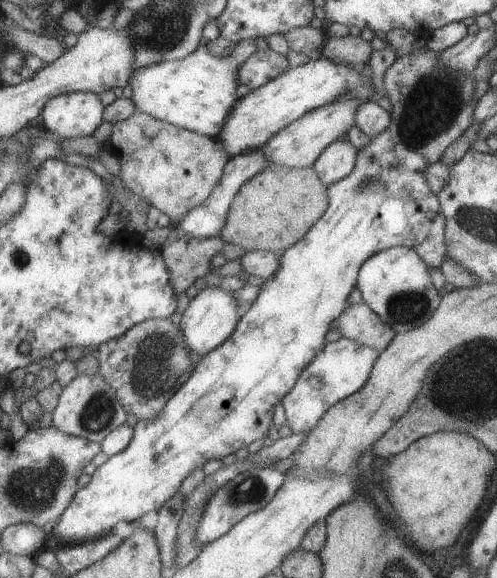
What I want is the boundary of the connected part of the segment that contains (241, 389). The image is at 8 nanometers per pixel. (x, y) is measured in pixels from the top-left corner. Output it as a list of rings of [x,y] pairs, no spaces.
[[[424,49],[419,52],[408,53],[408,55],[402,55],[397,57],[397,59],[386,69],[384,85],[386,88],[387,97],[392,102],[392,112],[390,126],[386,127],[380,135],[372,138],[370,143],[362,149],[358,150],[358,159],[356,159],[355,167],[352,173],[340,181],[327,187],[328,195],[328,208],[324,215],[316,221],[316,224],[296,243],[292,245],[289,249],[284,251],[284,255],[280,256],[280,267],[278,271],[264,281],[260,289],[256,301],[252,303],[252,307],[248,309],[246,314],[240,319],[238,325],[234,332],[224,343],[219,347],[216,347],[212,352],[206,354],[202,357],[196,364],[196,368],[192,371],[190,379],[168,399],[168,403],[164,405],[164,409],[158,411],[156,417],[152,419],[140,419],[136,423],[136,427],[133,429],[132,441],[128,447],[124,449],[121,453],[117,455],[110,456],[108,461],[103,465],[100,465],[94,471],[92,475],[92,480],[86,487],[76,491],[74,497],[72,497],[72,502],[64,509],[64,513],[60,515],[60,521],[56,523],[56,527],[52,529],[55,538],[59,539],[61,544],[66,545],[82,545],[86,541],[92,541],[92,539],[100,538],[100,535],[104,535],[104,531],[113,530],[116,523],[119,521],[125,521],[129,523],[135,523],[140,521],[150,511],[160,511],[160,507],[176,495],[176,491],[181,490],[184,479],[195,471],[196,469],[203,469],[204,465],[210,461],[210,459],[224,459],[227,455],[232,453],[237,453],[243,448],[247,448],[252,442],[259,439],[265,439],[268,434],[268,429],[270,429],[270,424],[273,423],[272,417],[274,415],[274,407],[278,403],[282,402],[284,395],[288,395],[288,391],[292,391],[292,387],[296,384],[296,379],[300,377],[300,373],[304,370],[304,367],[308,363],[312,363],[312,359],[316,359],[316,353],[320,349],[324,348],[326,344],[326,335],[331,328],[334,328],[334,323],[336,319],[340,317],[340,313],[349,307],[348,297],[350,296],[350,291],[354,289],[357,285],[358,275],[362,263],[367,261],[372,255],[380,253],[380,251],[402,246],[408,247],[416,251],[417,255],[428,265],[428,268],[440,269],[446,260],[446,243],[444,241],[444,227],[446,227],[446,219],[441,211],[441,204],[437,194],[428,187],[428,183],[425,179],[426,167],[431,166],[432,163],[439,162],[443,157],[444,151],[455,142],[473,123],[472,117],[474,117],[474,107],[476,107],[476,102],[479,99],[476,98],[476,86],[477,81],[474,79],[468,79],[466,75],[462,75],[460,71],[448,71],[440,65],[440,59],[438,59],[439,53],[432,51],[432,49]]]

